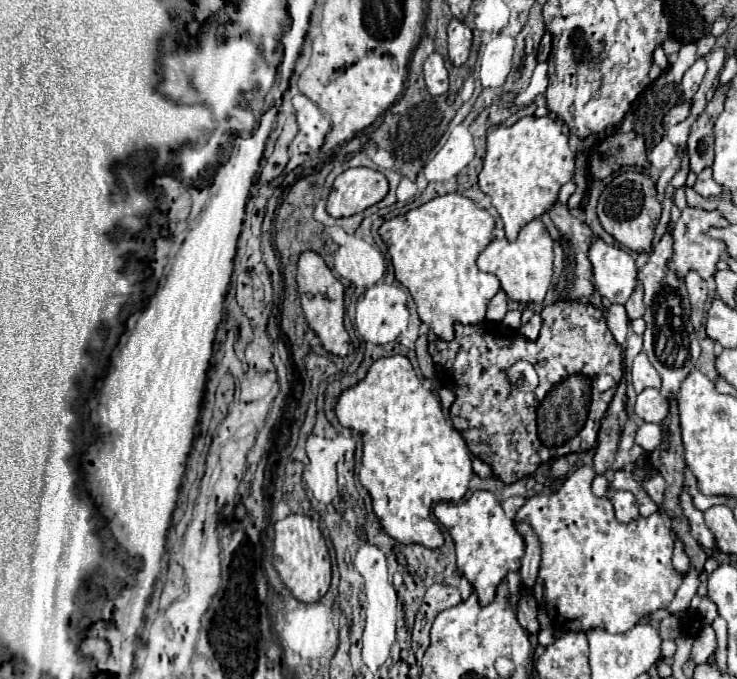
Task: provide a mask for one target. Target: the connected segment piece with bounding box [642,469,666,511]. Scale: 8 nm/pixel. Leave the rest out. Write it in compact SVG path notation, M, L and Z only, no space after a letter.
M654 469L654 477L650 477L650 481L646 481L646 485L642 485L644 491L652 497L652 501L660 507L662 511L662 501L664 501L664 489L666 489L666 481L660 475L658 469Z

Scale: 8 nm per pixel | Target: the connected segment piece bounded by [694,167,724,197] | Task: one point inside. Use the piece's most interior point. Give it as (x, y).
(705, 185)

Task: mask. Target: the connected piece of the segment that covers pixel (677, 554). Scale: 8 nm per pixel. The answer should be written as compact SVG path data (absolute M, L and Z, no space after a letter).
M676 539L676 547L674 547L672 565L674 565L674 571L680 573L680 575L684 575L688 571L688 567L690 567L690 561L688 561L688 557L686 557L686 553L682 549L682 543L678 539Z

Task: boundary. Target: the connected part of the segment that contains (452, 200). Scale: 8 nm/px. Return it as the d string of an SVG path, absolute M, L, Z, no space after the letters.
M448 193L442 197L436 197L404 215L398 215L390 221L386 221L378 233L384 239L388 253L392 257L394 273L396 279L408 287L410 295L414 297L418 305L418 317L442 339L442 341L452 341L454 338L453 325L476 325L478 323L478 309L486 309L490 299L500 291L500 281L490 275L482 273L476 267L478 255L488 247L492 241L492 231L494 231L494 215L486 209L480 209L474 201L470 201L464 195L458 193Z

